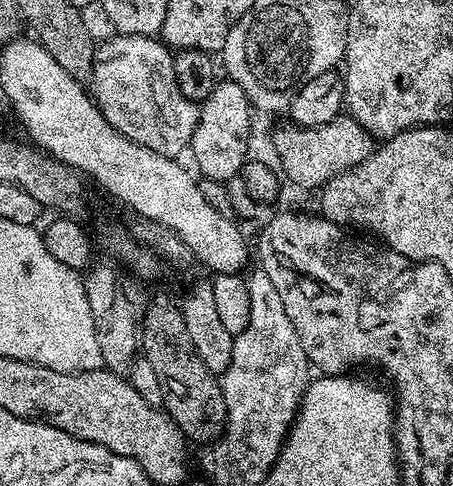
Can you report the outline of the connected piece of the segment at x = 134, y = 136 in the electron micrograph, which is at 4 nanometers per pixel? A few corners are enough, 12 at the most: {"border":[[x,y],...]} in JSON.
{"border":[[156,36],[98,44],[91,96],[127,139],[190,148],[198,102]]}

